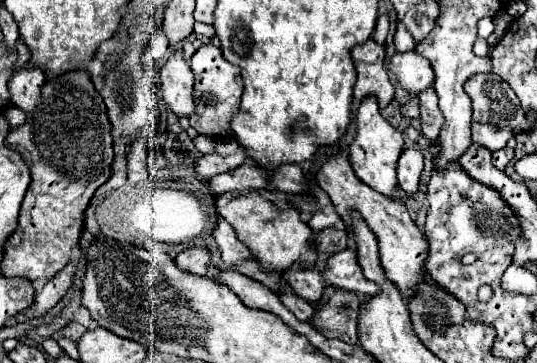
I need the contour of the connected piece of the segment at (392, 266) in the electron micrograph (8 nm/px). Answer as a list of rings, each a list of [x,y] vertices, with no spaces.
[[[341,150],[335,152],[331,156],[331,160],[327,160],[321,166],[321,172],[317,174],[317,184],[331,198],[335,212],[343,218],[345,228],[351,230],[351,212],[361,214],[361,218],[367,222],[367,226],[371,228],[371,232],[377,238],[379,260],[381,260],[381,268],[383,268],[385,276],[399,288],[401,296],[405,300],[409,300],[409,296],[413,296],[413,284],[421,284],[423,264],[429,256],[429,244],[427,244],[427,238],[417,228],[417,224],[411,220],[405,204],[385,198],[379,192],[373,192],[373,188],[369,188],[367,184],[363,184],[355,176],[347,154]]]

